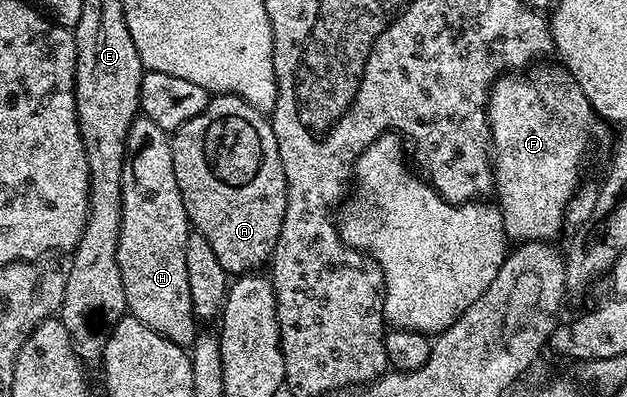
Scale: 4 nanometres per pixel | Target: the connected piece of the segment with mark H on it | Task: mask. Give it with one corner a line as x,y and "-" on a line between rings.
137,116
125,139
125,154
116,263
120,266
128,311
131,318
142,321
142,325
166,337
166,341
188,349
198,334
184,252
190,224
174,175
169,134
149,118

